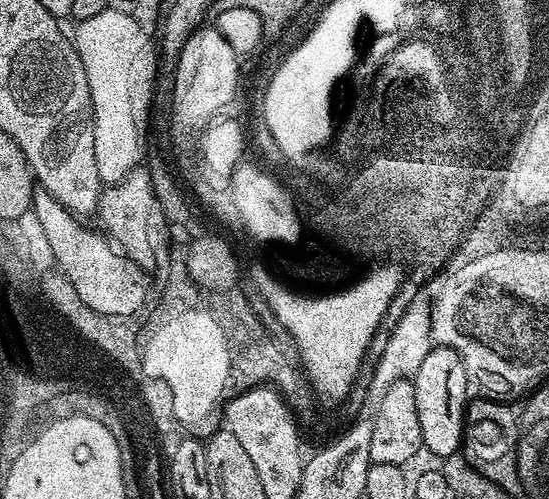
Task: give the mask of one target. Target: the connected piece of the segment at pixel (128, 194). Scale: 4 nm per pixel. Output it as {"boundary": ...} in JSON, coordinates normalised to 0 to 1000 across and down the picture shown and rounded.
{"boundary":[[[246,347],[242,363],[213,375],[213,383],[186,381],[179,411],[179,437],[189,453],[189,465],[208,489],[240,523],[273,549],[279,539],[308,527],[308,451],[297,451],[293,427],[275,399],[271,367],[264,347]]]}

